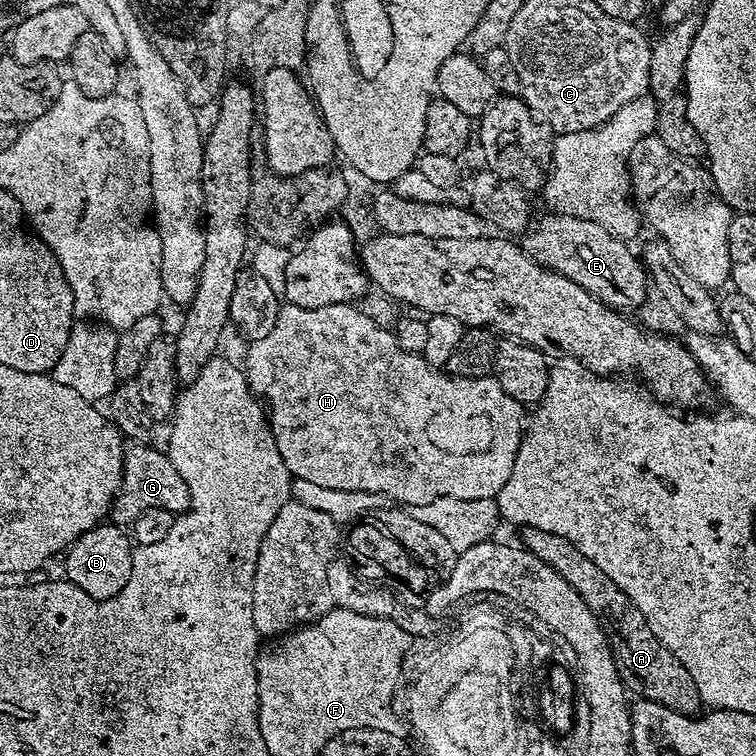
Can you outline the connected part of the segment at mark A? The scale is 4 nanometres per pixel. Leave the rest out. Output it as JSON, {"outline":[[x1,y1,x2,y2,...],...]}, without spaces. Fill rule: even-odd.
{"outline":[[521,527,519,532,519,543,523,548,534,554,534,558,542,558,542,562,546,562,550,570,558,570,558,574,562,574,562,578,566,578,566,582,570,582,570,586,578,590,578,598,582,598,582,602,586,602,586,606,590,606,590,610,600,617,600,622,604,625,604,633,608,636,614,666,625,689,632,694,637,692,635,695,641,700,656,702,674,712,680,712,683,716,697,715,701,711,702,701,690,674,686,674,682,662,678,662,678,658,674,658,674,654,670,654,670,650,666,650,666,646,662,646,658,638,654,638,654,630,650,630,648,618,642,614,642,610,638,610,638,606,634,606,634,602,630,602,630,598,626,598,626,594,622,594,622,590,618,590,618,586,614,586,614,582,610,582,610,578,602,574,602,570,594,566,594,562,586,558,582,550,578,550,578,546,566,542,566,538,558,538,558,534,540,532,536,528]]}

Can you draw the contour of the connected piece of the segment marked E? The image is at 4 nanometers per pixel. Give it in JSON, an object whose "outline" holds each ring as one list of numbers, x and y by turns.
{"outline":[[548,214,533,223,523,233,522,249,525,255,542,267,554,270,582,286,596,300,617,310,636,308,650,296,646,272,641,261,631,252,625,241,619,240,610,230,586,218]]}

